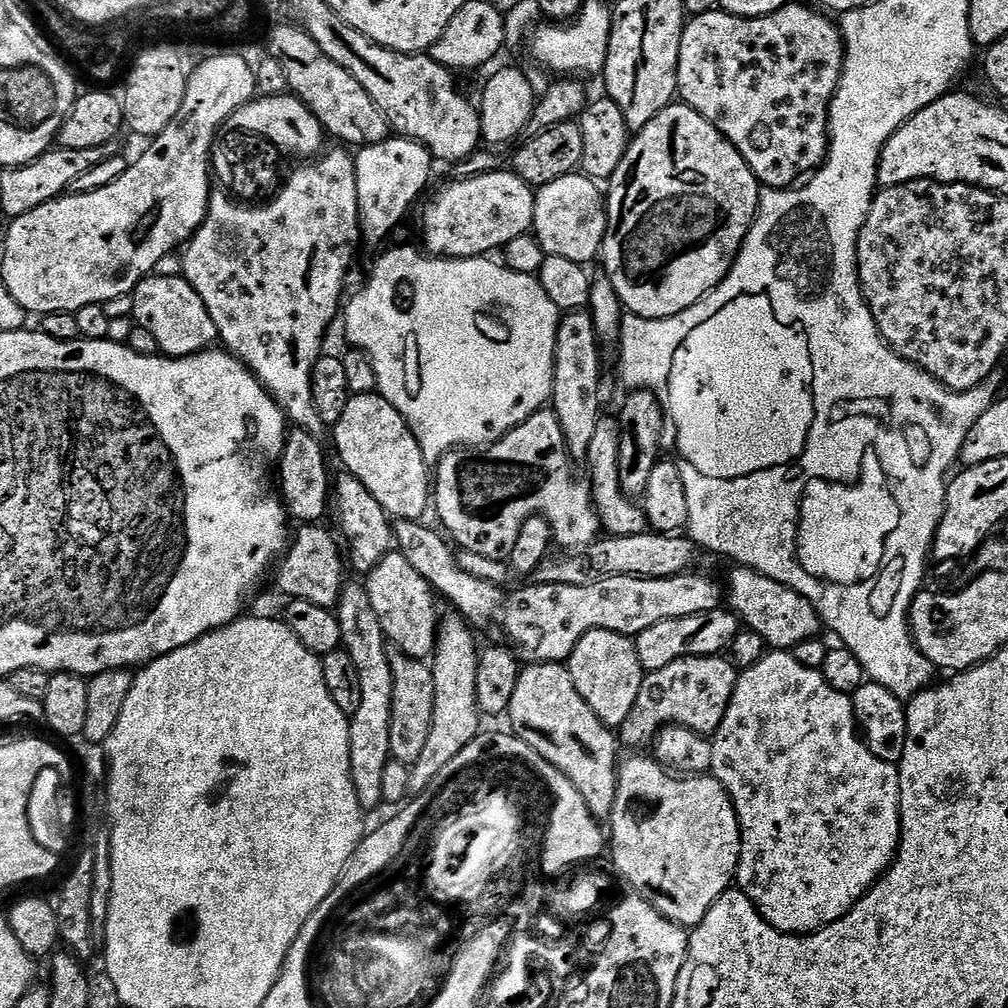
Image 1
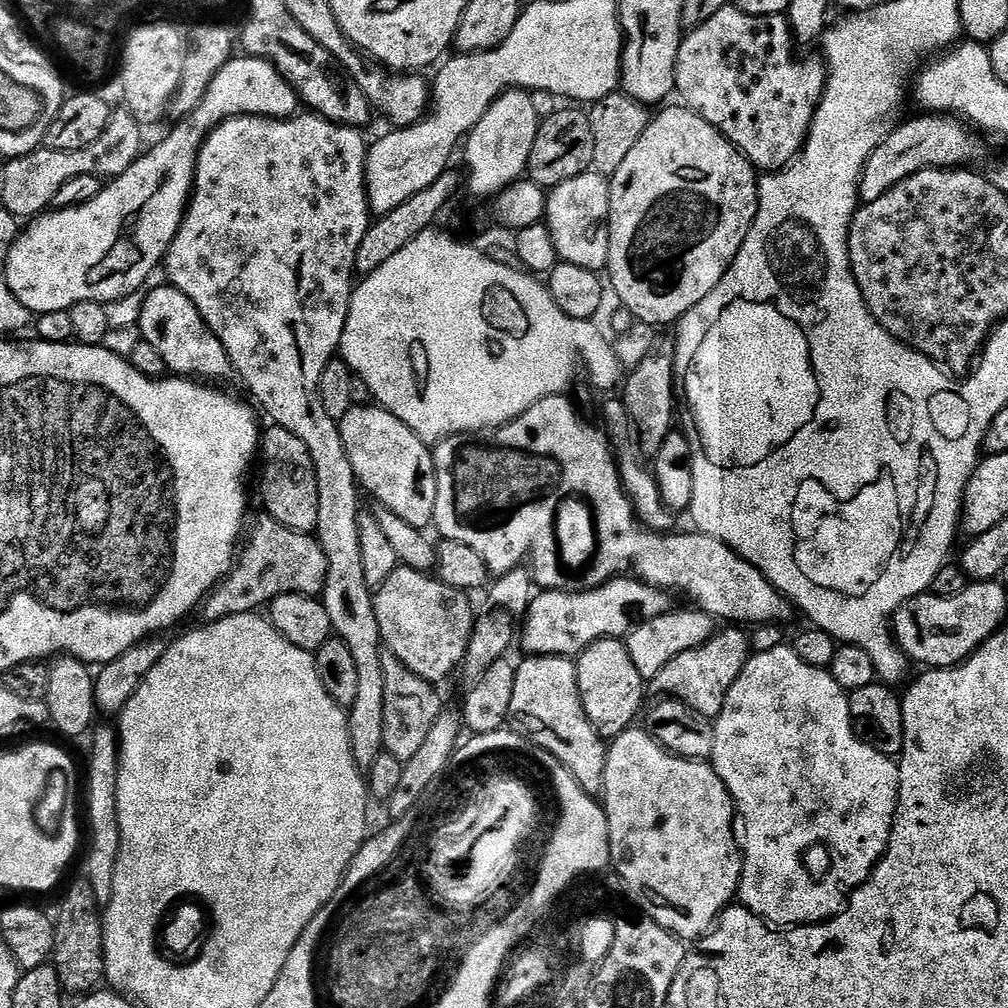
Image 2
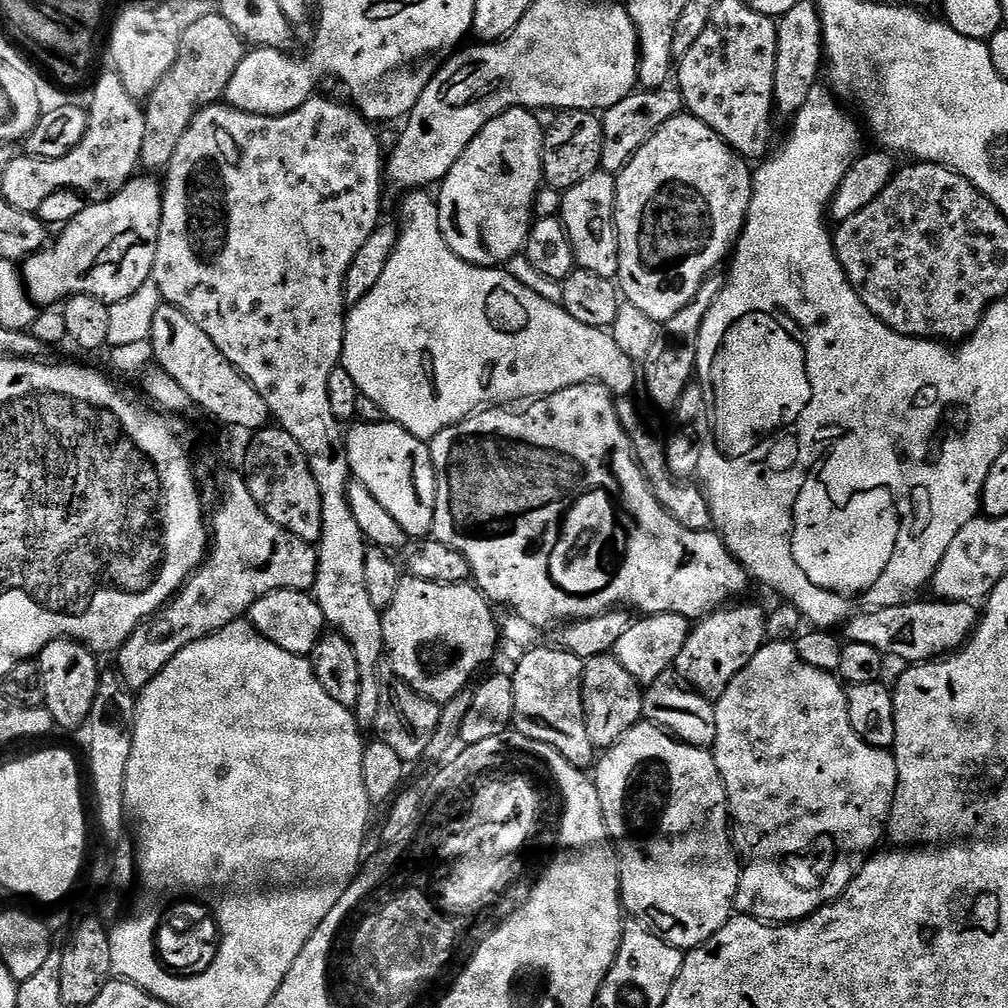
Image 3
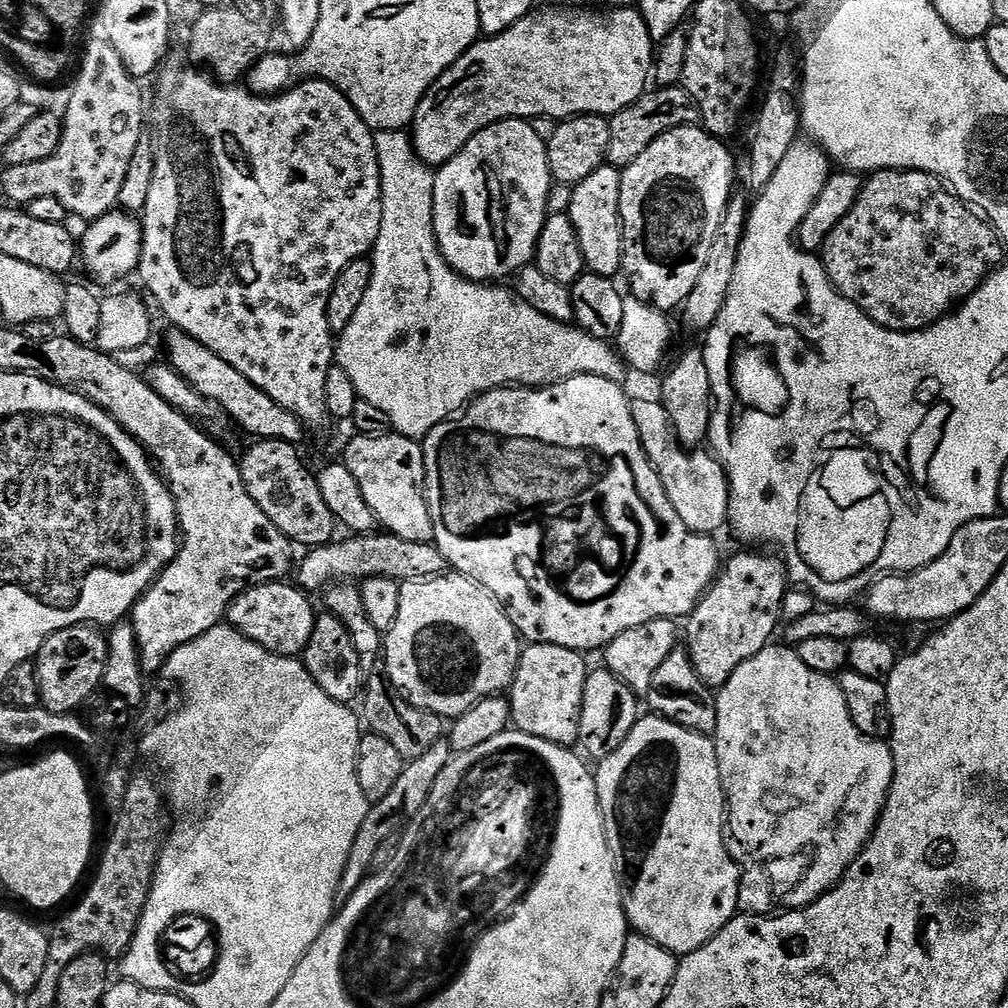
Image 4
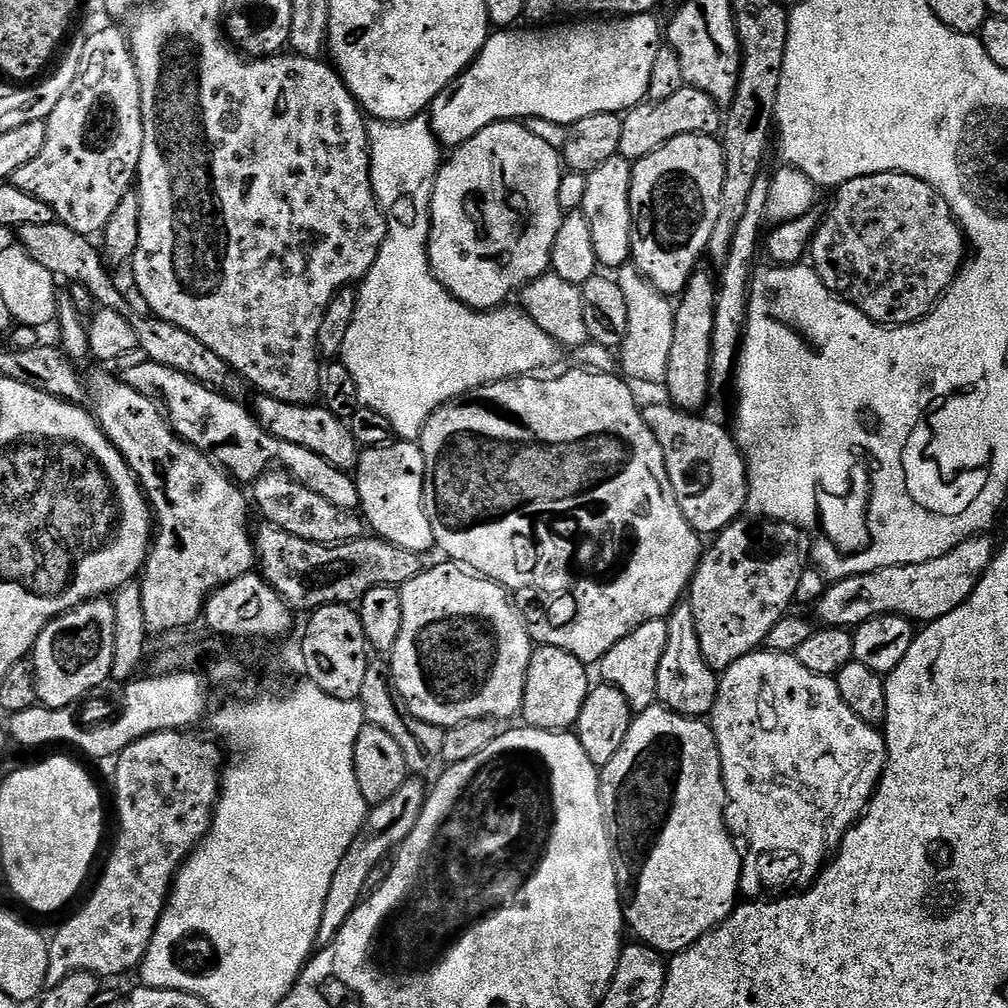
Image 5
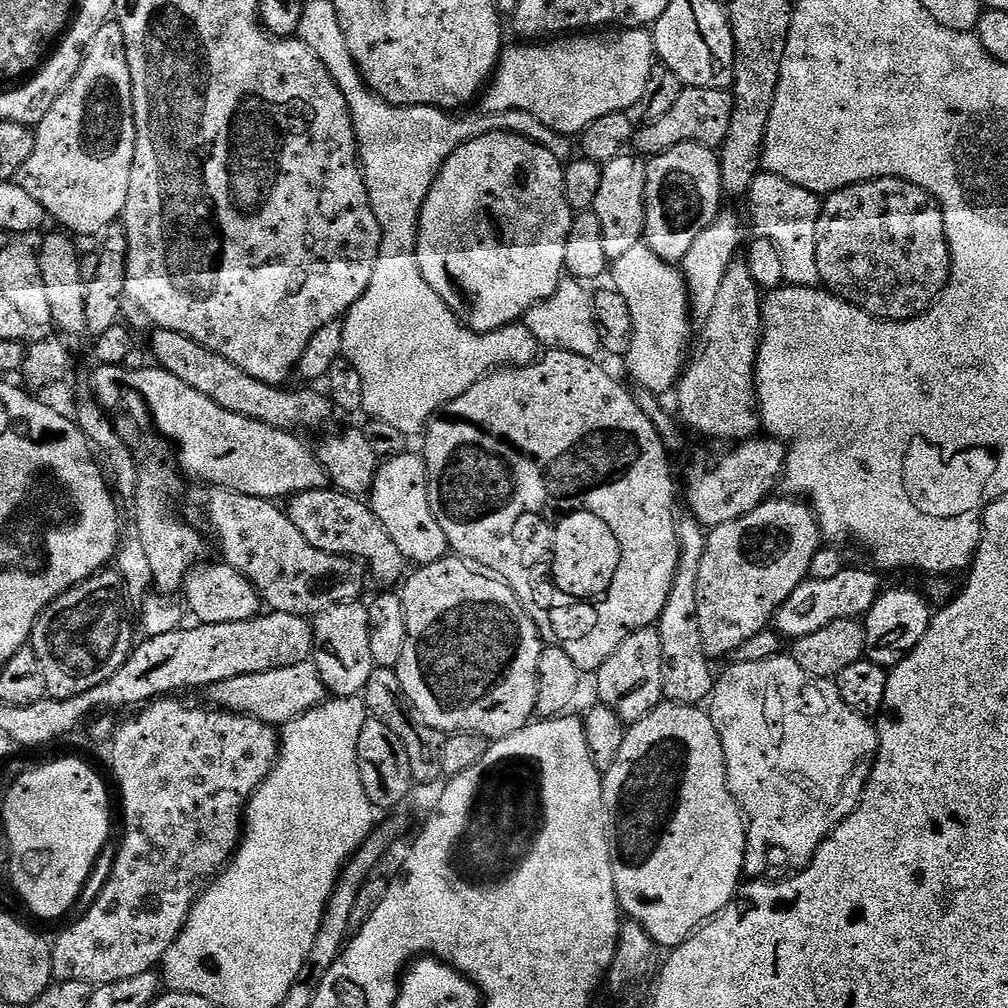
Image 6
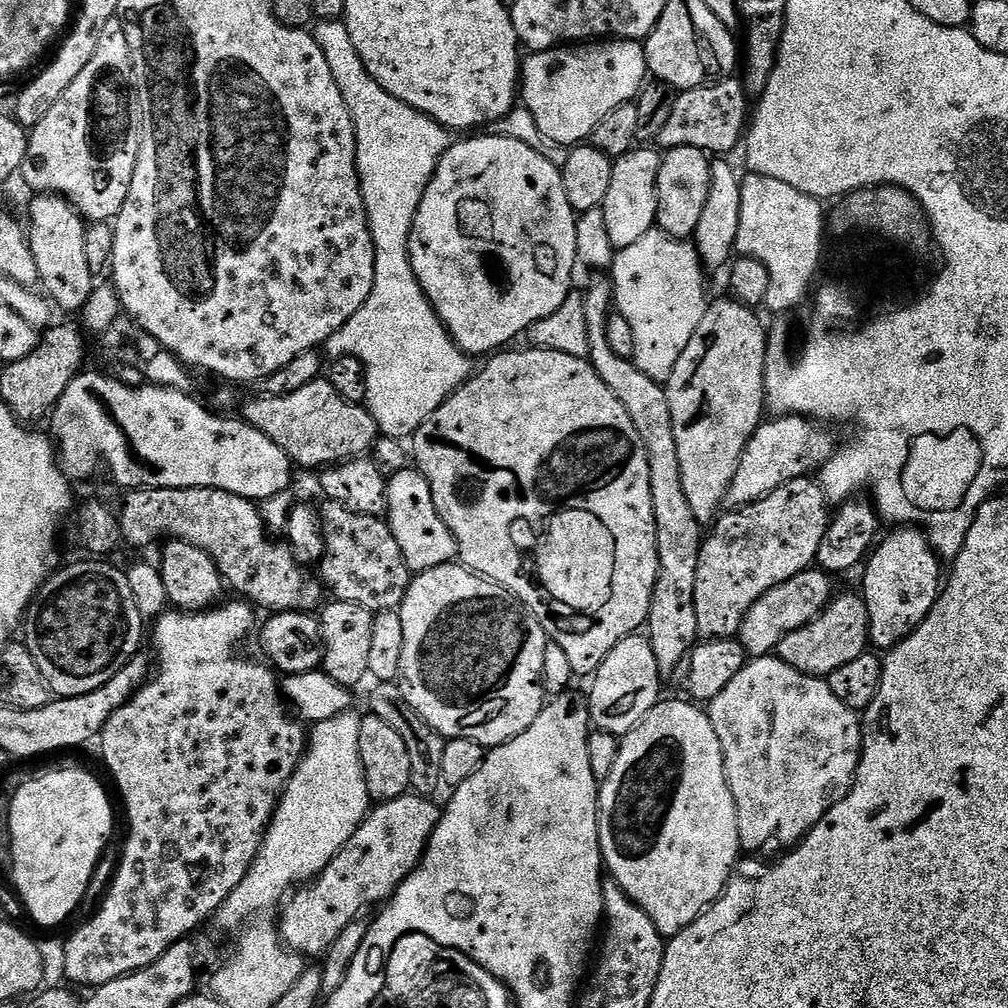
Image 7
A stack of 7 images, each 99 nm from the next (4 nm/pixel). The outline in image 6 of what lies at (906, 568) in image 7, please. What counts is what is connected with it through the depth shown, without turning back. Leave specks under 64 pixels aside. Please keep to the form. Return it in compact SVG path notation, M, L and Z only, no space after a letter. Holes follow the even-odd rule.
M885 587L862 618L866 659L889 670L895 668L912 653L918 642L922 642L933 615L922 593L912 588Z

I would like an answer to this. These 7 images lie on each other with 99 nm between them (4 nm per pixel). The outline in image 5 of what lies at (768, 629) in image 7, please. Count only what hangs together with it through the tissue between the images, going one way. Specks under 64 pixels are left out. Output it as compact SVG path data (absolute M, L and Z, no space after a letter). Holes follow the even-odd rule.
M988 534L972 536L954 546L950 554L942 554L942 558L934 558L930 562L890 566L829 583L828 589L814 606L815 619L820 619L825 629L854 630L875 616L904 616L913 622L931 622L942 618L967 602L992 564L998 548L995 543L992 545L990 537Z

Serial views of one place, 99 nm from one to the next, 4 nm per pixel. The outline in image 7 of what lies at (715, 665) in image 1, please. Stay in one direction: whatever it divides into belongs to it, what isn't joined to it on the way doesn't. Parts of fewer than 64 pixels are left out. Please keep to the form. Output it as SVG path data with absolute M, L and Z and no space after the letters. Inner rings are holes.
M800 476L796 480L786 482L782 486L778 486L778 490L774 490L770 494L766 494L766 498L762 498L753 504L747 504L744 508L737 508L735 510L728 510L723 513L715 521L712 533L707 533L706 539L703 541L703 546L700 552L700 564L697 567L697 584L696 584L696 613L698 614L698 626L701 633L708 638L732 638L740 631L743 626L745 618L748 616L748 611L765 596L770 590L774 590L776 586L782 586L784 582L790 578L794 578L796 574L802 574L807 568L813 567L816 564L816 555L822 546L822 538L826 538L826 530L830 523L830 508L828 512L828 504L830 505L830 497L824 491L824 485L819 479L809 478L808 476Z

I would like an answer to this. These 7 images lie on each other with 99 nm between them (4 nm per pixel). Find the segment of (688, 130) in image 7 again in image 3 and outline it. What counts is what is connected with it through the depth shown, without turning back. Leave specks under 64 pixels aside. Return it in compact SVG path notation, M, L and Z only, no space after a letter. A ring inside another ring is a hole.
M679 87L646 88L632 92L622 102L614 102L614 106L603 109L602 122L602 158L600 167L603 171L619 174L634 158L634 154L656 133L670 118L681 115L685 111L684 99Z

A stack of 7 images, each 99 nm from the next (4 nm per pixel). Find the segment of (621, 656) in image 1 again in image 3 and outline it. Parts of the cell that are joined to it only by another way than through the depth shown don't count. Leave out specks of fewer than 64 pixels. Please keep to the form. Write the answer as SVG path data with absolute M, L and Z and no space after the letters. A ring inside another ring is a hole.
M605 654L584 661L584 676L580 680L580 693L584 699L586 734L590 734L590 742L597 750L613 748L618 742L618 738L622 738L622 734L626 734L626 730L630 730L635 724L641 723L644 715L642 686L630 675L626 666L622 666L622 662L616 660L615 655Z

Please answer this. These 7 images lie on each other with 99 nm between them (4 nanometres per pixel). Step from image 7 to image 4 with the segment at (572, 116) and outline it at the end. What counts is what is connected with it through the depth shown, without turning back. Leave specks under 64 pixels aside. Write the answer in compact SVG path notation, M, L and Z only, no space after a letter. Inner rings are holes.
M635 7L609 8L591 12L588 8L544 8L533 10L510 30L481 38L444 71L422 98L410 125L412 145L420 161L429 166L454 158L484 128L499 120L550 116L612 117L643 96L650 84L654 42L650 30Z

